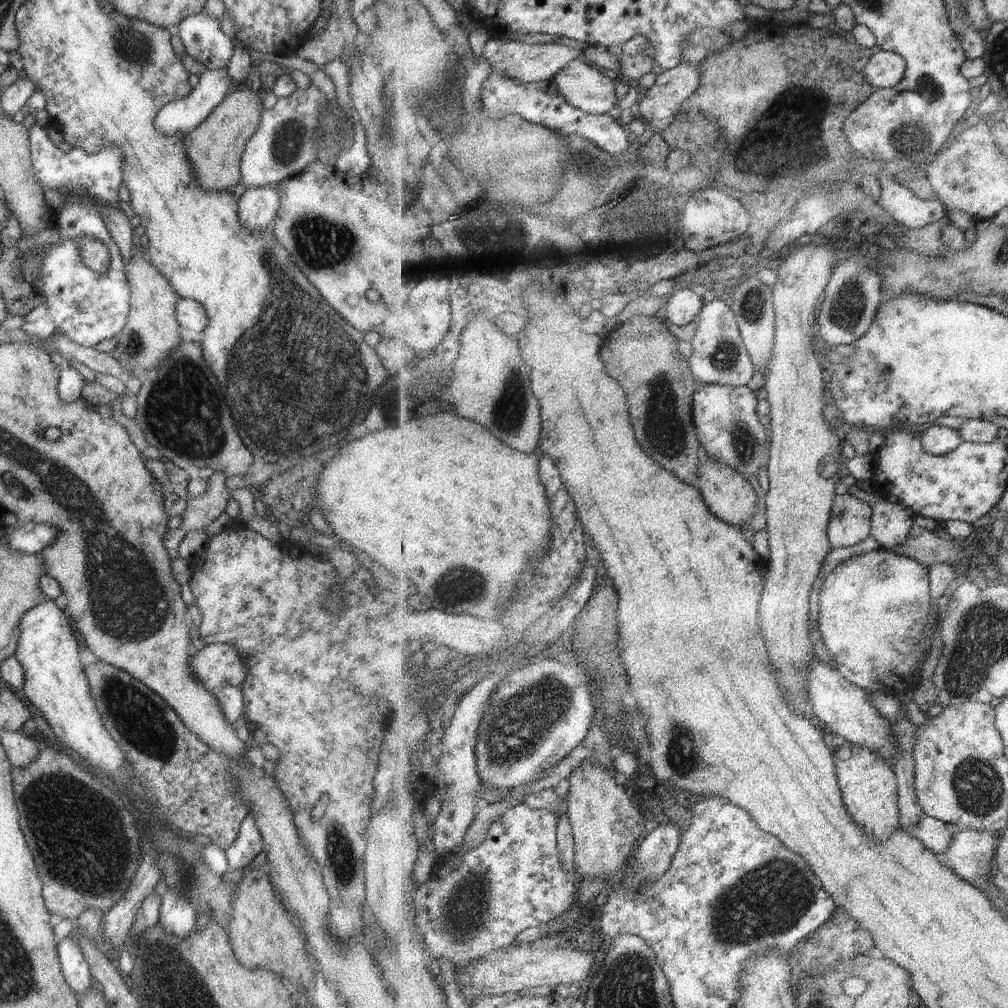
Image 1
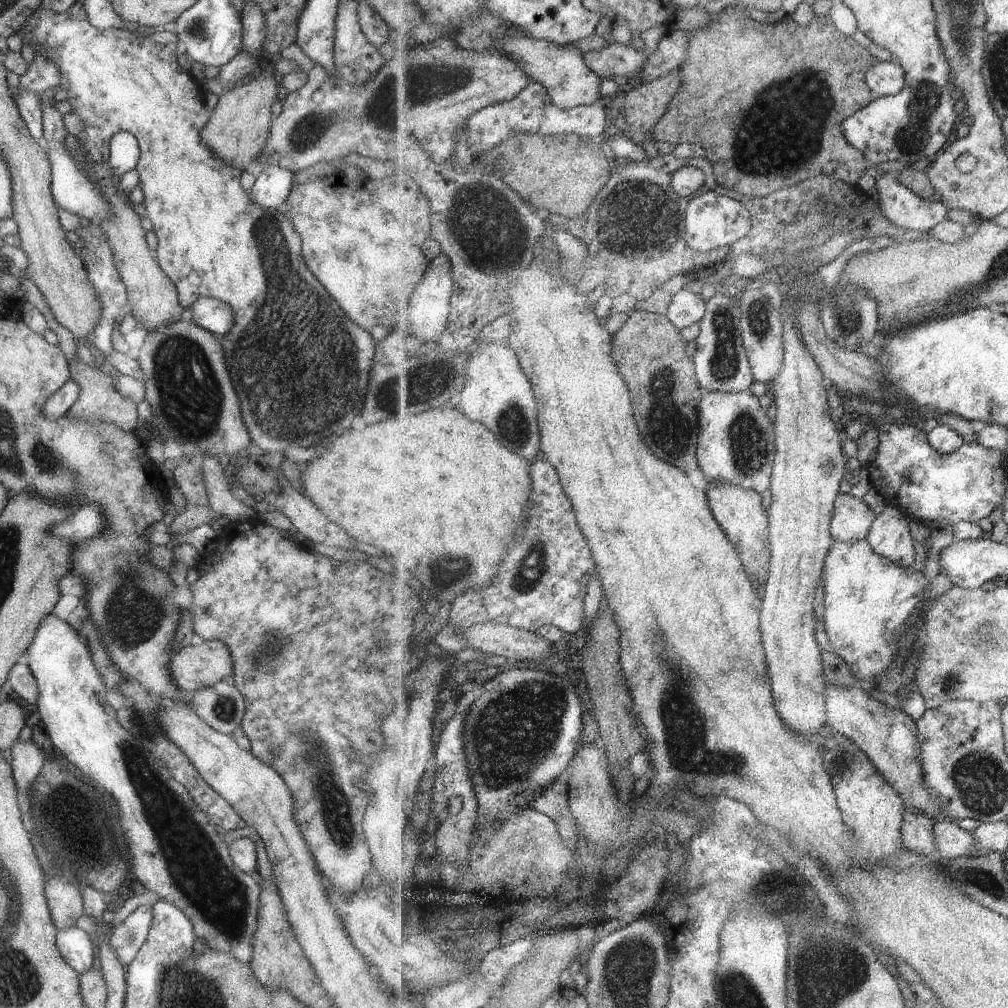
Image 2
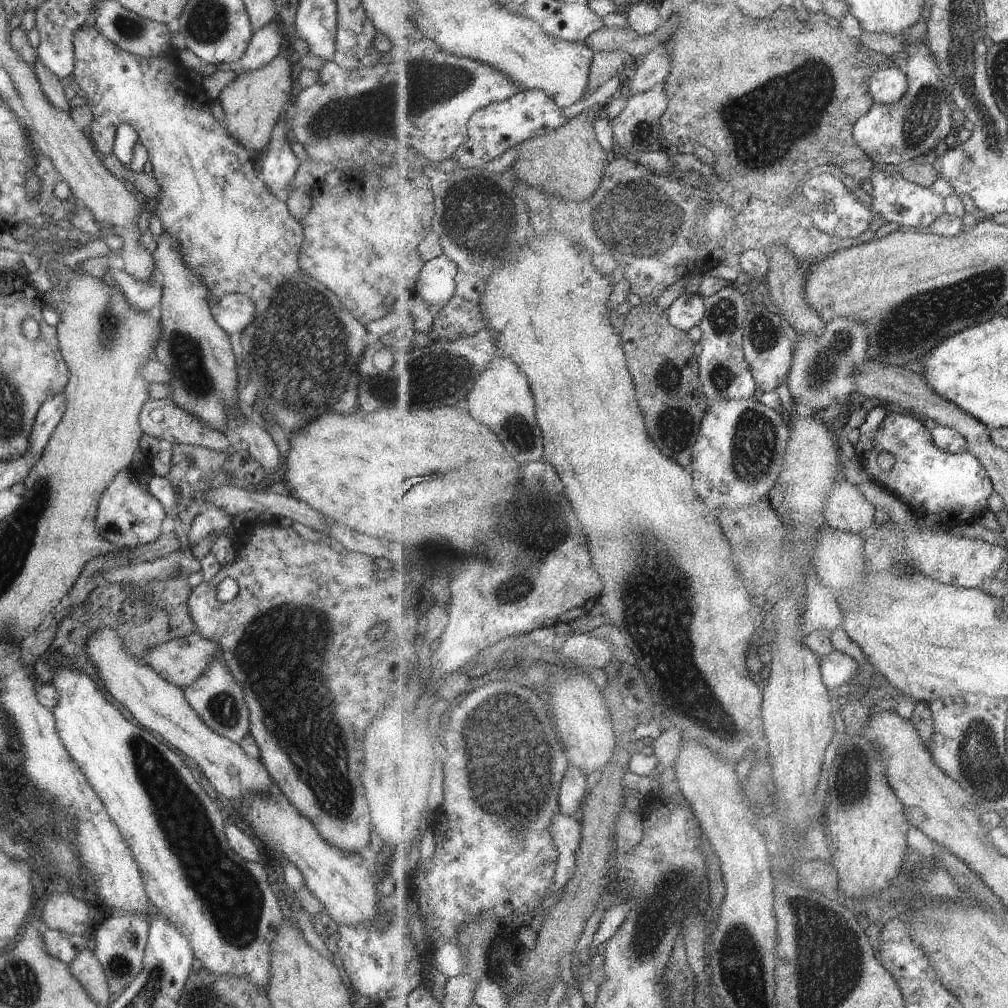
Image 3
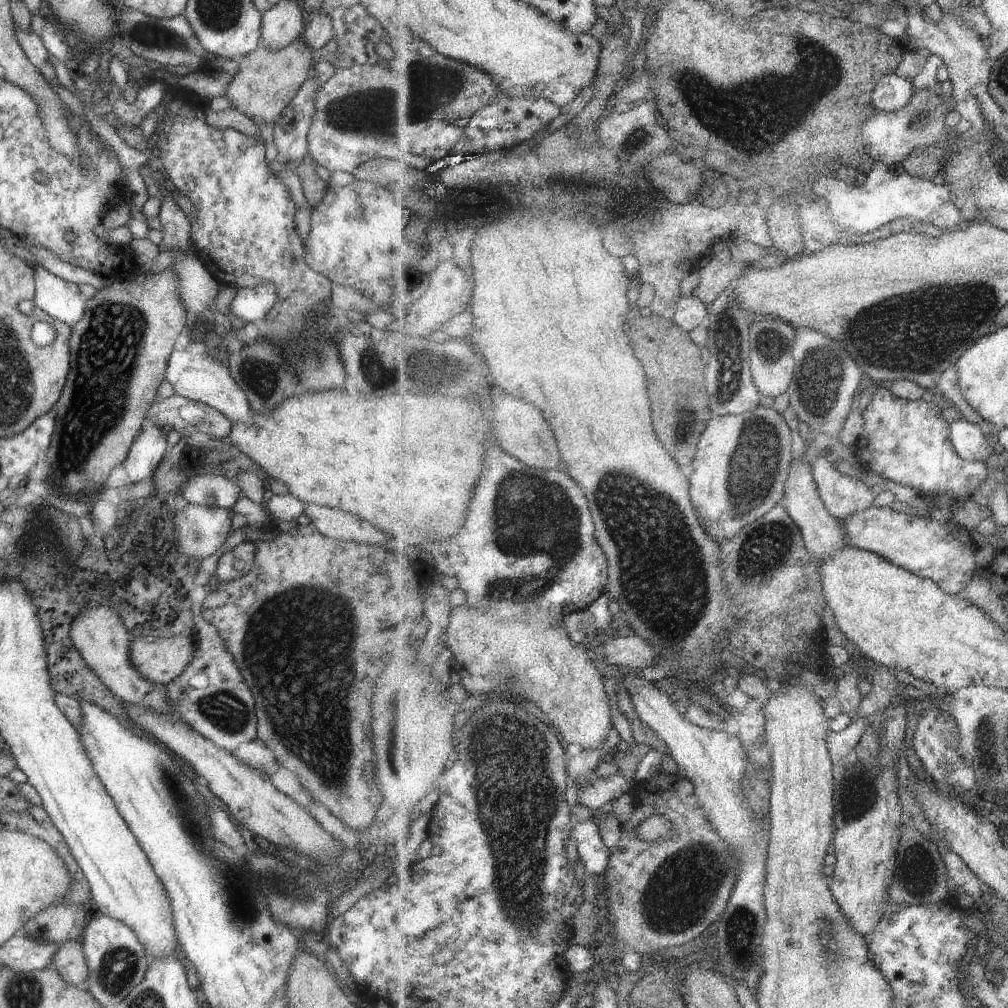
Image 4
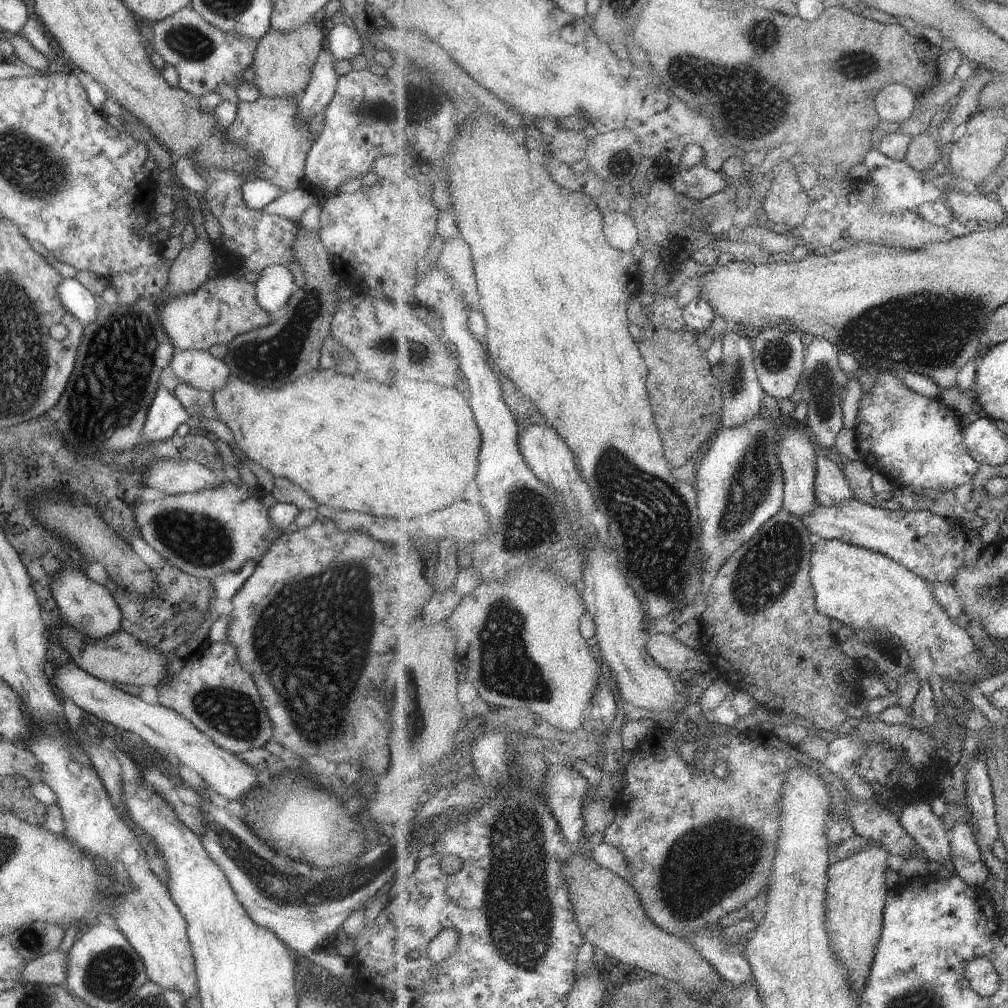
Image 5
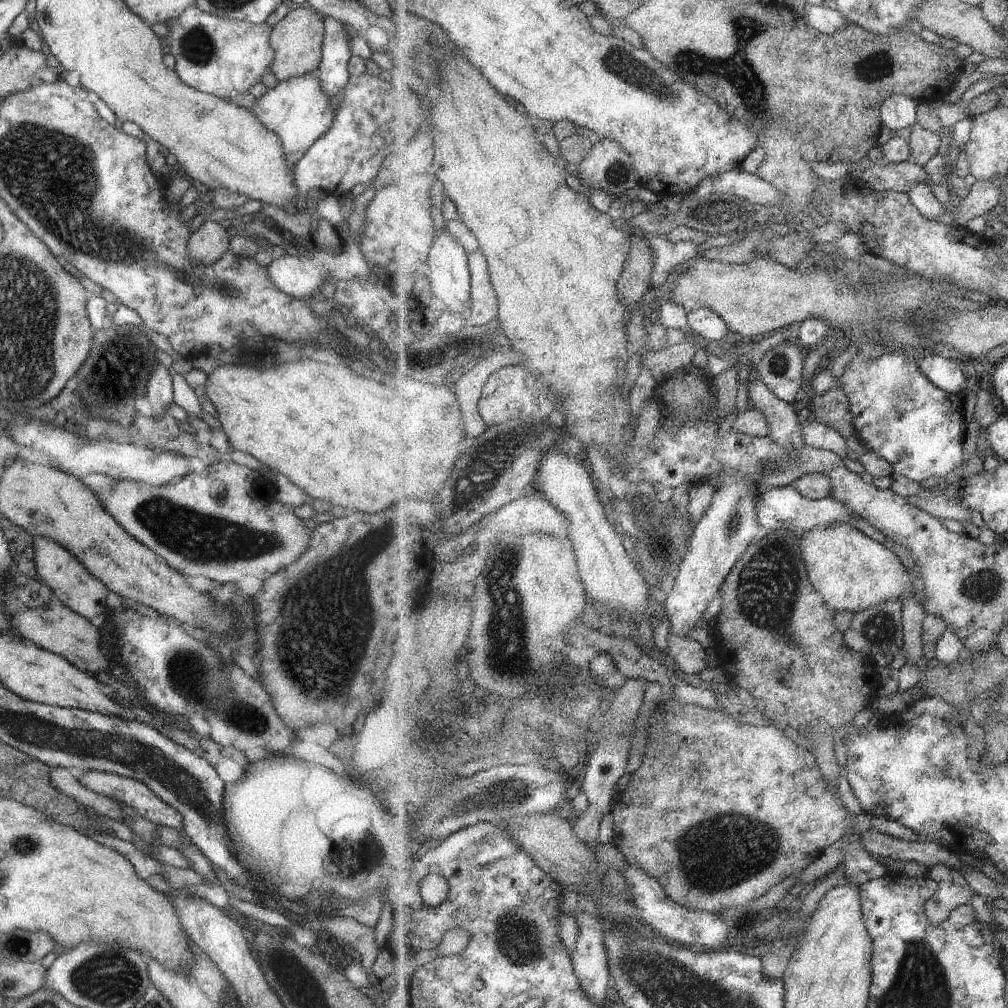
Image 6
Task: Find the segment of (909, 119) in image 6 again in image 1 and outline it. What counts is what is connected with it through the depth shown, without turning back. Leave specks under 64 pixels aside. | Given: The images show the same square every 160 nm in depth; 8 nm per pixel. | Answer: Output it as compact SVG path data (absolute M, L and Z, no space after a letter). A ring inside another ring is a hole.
M895 51L875 53L864 70L867 82L878 90L895 90L906 75L906 60Z

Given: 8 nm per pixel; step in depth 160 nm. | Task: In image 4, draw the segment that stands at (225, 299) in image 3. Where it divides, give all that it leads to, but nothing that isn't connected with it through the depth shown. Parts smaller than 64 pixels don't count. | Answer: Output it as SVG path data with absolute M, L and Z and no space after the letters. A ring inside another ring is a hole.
M259 283L253 287L237 289L235 297L228 304L231 314L241 318L244 324L265 318L275 304L276 286L273 283Z

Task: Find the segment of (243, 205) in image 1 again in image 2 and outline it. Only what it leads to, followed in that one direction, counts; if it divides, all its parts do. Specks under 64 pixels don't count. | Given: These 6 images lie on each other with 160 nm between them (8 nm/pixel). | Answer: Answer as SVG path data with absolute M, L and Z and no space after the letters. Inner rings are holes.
M271 163L263 164L251 190L247 191L251 202L267 210L276 210L289 194L292 176L289 169Z

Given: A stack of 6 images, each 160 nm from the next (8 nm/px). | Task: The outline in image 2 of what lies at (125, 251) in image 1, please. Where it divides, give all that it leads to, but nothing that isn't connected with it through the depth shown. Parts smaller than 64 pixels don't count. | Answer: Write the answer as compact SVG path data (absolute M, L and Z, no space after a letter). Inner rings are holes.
M51 100L50 103L43 103L41 105L41 142L46 148L47 158L50 162L50 191L52 199L57 207L61 207L92 222L97 222L101 219L110 219L112 213L109 212L109 210L111 210L111 208L107 204L106 198L102 195L103 192L89 182L85 174L83 174L75 162L73 162L73 159L63 145L66 131L61 121L62 115L53 107L54 103L55 101Z

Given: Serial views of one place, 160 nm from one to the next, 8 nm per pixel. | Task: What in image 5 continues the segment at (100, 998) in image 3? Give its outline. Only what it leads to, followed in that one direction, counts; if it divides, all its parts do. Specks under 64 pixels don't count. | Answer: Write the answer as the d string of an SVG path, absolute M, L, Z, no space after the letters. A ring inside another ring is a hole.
M48 951L43 956L27 961L20 970L17 984L62 985L65 982L66 954Z

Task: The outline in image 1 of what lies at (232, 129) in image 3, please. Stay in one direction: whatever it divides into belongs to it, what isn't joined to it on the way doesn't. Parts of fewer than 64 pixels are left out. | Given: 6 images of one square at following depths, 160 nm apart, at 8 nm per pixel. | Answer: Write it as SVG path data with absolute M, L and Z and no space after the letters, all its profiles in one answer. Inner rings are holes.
M229 91L194 129L182 138L190 168L199 188L207 191L229 191L240 180L240 156L246 140L255 132L263 110L259 92Z

